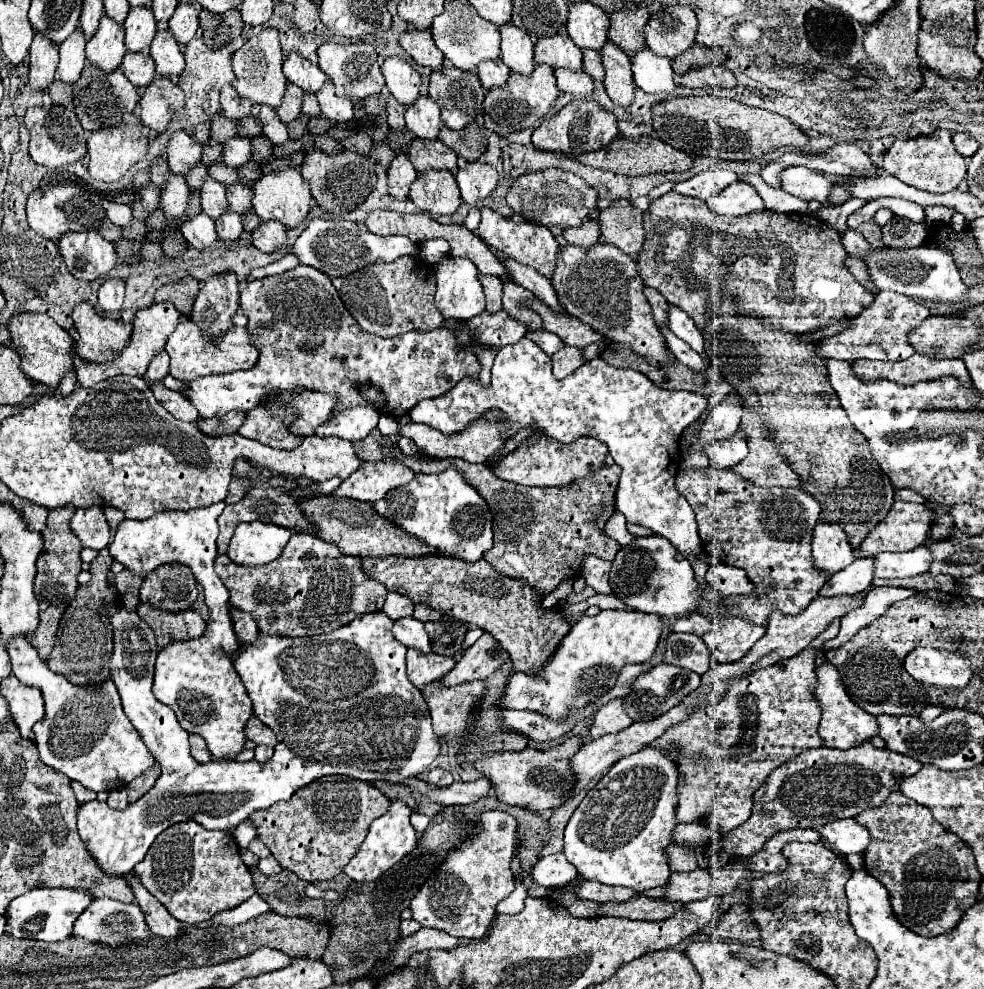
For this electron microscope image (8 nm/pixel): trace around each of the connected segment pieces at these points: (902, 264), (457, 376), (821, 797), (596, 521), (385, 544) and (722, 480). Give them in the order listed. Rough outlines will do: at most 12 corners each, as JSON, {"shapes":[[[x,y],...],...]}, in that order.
{"shapes":[[[873,200],[849,216],[871,244],[865,260],[881,290],[947,302],[965,300],[951,253],[935,242],[883,244]],[[311,266],[239,298],[259,360],[203,376],[199,416],[275,390],[385,394],[391,416],[479,374],[447,328],[379,338]],[[875,748],[803,752],[771,772],[721,848],[877,808],[923,764]],[[403,456],[413,472],[455,464],[493,512],[483,558],[543,596],[579,578],[605,534],[621,468],[529,488],[487,464]],[[317,496],[301,510],[349,556],[431,556],[373,504]],[[681,470],[707,554],[743,568],[731,596],[767,626],[827,582],[811,560],[821,506],[733,470]]]}

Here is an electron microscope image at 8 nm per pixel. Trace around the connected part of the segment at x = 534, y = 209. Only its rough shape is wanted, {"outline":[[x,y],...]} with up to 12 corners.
{"outline":[[559,168],[523,174],[507,192],[541,226],[581,226],[599,196]]}

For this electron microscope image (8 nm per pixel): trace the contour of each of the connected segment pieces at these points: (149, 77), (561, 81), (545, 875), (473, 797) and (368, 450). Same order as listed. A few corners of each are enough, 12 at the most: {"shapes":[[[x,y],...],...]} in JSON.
{"shapes":[[[127,52],[121,68],[129,82],[145,88],[155,64],[145,52]],[[557,68],[557,88],[589,96],[593,80],[583,70]],[[563,852],[539,858],[531,874],[545,888],[577,878]],[[487,778],[453,782],[449,788],[429,788],[423,780],[405,786],[431,802],[467,806],[491,792]],[[375,430],[363,440],[355,440],[353,448],[361,460],[377,462],[387,456],[379,448],[381,434]]]}

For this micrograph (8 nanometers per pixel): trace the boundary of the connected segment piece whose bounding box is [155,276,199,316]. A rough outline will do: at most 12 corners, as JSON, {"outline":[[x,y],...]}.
{"outline":[[191,276],[161,286],[155,302],[189,316],[199,282]]}

